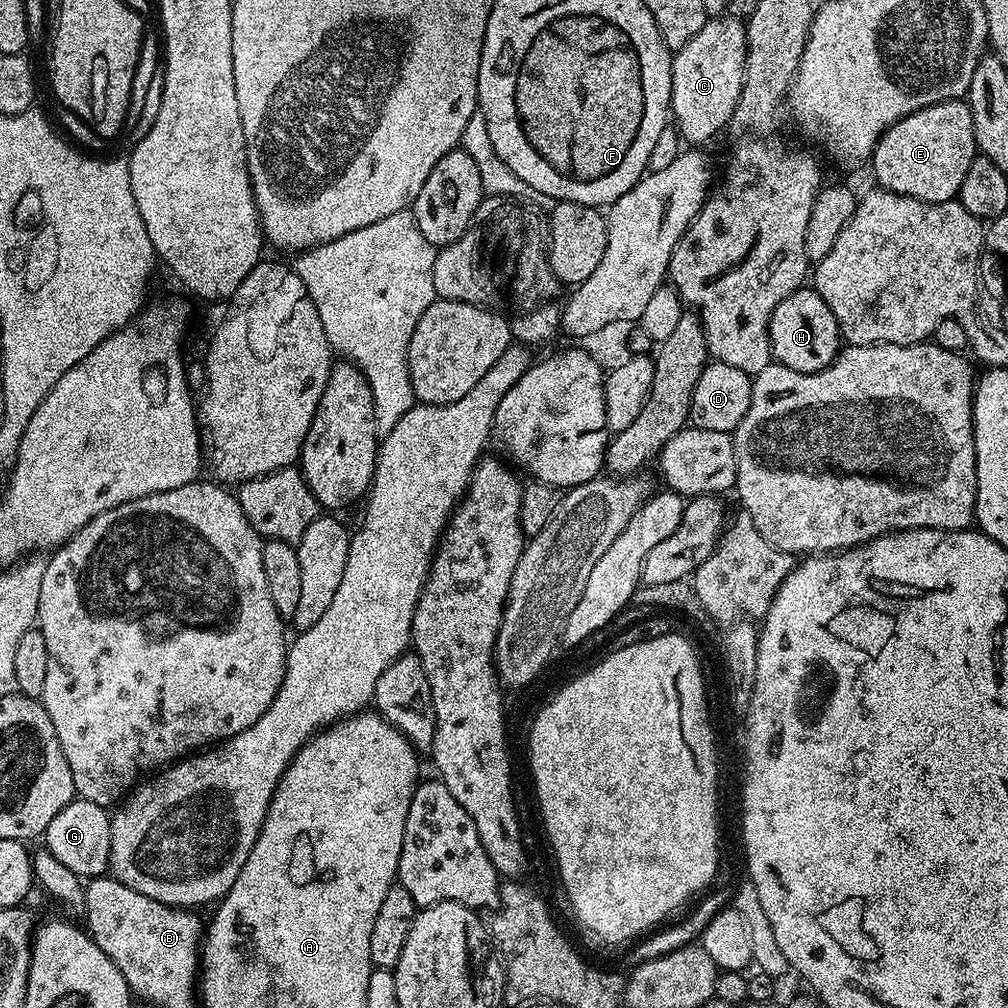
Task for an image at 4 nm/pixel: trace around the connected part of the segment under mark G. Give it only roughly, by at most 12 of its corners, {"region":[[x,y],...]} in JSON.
{"region":[[71,800],[42,844],[79,878],[109,871],[109,809]]}

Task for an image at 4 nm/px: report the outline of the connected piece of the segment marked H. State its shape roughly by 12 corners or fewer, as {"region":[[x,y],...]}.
{"region":[[812,286],[774,306],[773,361],[821,372],[842,347]]}

